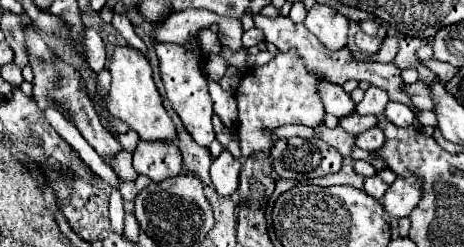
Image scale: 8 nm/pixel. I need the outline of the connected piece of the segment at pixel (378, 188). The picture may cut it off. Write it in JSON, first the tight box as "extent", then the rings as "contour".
{"extent":[363,175,387,201],"contour":[[[373,175],[373,177],[367,177],[367,179],[365,179],[363,189],[365,189],[373,199],[379,201],[379,199],[383,197],[383,193],[387,191],[387,185],[385,185],[377,175]]]}

